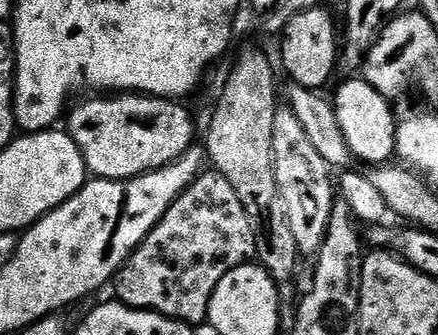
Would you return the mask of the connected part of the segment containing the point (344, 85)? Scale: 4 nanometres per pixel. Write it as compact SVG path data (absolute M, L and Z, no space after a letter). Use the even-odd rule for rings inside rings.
M363 79L344 81L336 89L336 97L331 98L336 111L338 127L344 145L353 158L365 161L371 167L380 167L393 160L396 151L396 127L398 119L392 115L393 102L387 101L370 83Z

